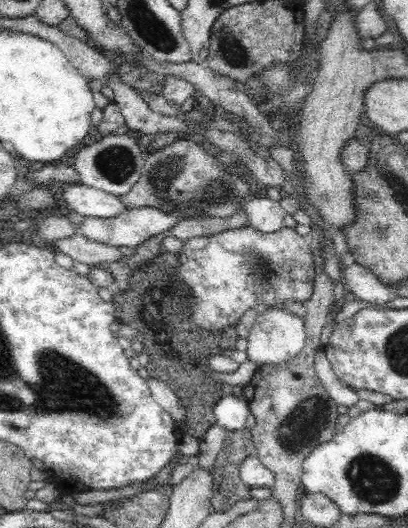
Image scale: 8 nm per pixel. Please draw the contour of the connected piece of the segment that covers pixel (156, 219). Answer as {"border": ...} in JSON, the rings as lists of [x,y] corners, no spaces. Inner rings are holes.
{"border":[[[150,207],[128,209],[114,219],[84,218],[80,223],[82,237],[89,242],[104,243],[106,246],[136,247],[159,234],[168,231],[178,223],[173,215]]]}

